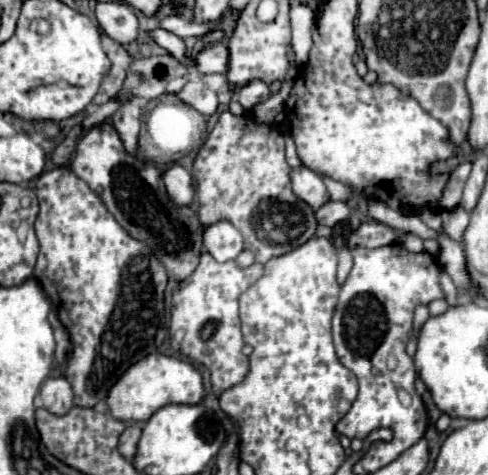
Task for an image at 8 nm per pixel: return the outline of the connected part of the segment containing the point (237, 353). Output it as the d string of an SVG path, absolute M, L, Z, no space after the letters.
M203 252L197 270L181 282L173 294L169 326L171 348L209 368L213 390L217 396L239 384L249 374L249 358L241 352L245 342L241 336L237 298L261 274L263 266L257 262L249 268L237 268L235 262L219 264L209 252Z

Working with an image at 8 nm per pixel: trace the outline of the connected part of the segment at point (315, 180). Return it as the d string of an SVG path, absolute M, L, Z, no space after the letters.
M305 166L293 168L293 192L301 200L309 202L309 206L313 206L313 210L319 210L325 202L331 200L331 196L327 192L325 184L321 182L321 178Z

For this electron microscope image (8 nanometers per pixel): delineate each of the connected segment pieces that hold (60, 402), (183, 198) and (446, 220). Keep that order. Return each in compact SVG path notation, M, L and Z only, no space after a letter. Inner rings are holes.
M49 376L41 384L41 398L49 412L61 416L73 408L73 388L63 376Z
M173 164L163 172L163 182L167 188L167 194L173 202L179 206L189 206L195 196L195 186L193 186L193 176L179 164Z
M461 206L443 212L443 228L453 240L461 240L467 226L469 226L469 214L461 210Z

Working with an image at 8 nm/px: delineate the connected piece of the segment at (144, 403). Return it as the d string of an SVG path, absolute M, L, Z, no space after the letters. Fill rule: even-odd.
M157 352L145 356L141 362L137 362L137 366L131 366L125 372L125 378L121 378L121 382L117 382L113 390L109 390L107 406L111 410L111 416L117 420L145 422L151 418L155 410L167 404L199 404L203 402L203 398L205 398L205 386L201 372L181 358Z

